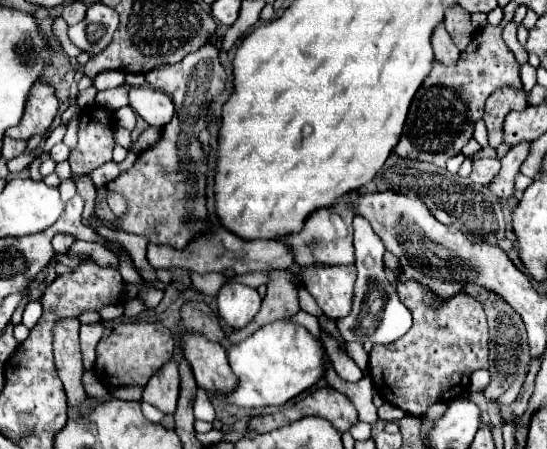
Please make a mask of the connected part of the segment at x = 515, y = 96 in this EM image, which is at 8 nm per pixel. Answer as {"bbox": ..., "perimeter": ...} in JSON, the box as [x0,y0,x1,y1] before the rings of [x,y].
{"bbox":[484,89,526,147],"perimeter":[[[498,89],[486,99],[486,113],[484,113],[484,123],[488,129],[488,139],[490,147],[498,147],[502,143],[502,125],[504,117],[510,111],[520,111],[526,107],[524,91],[516,89]]]}

